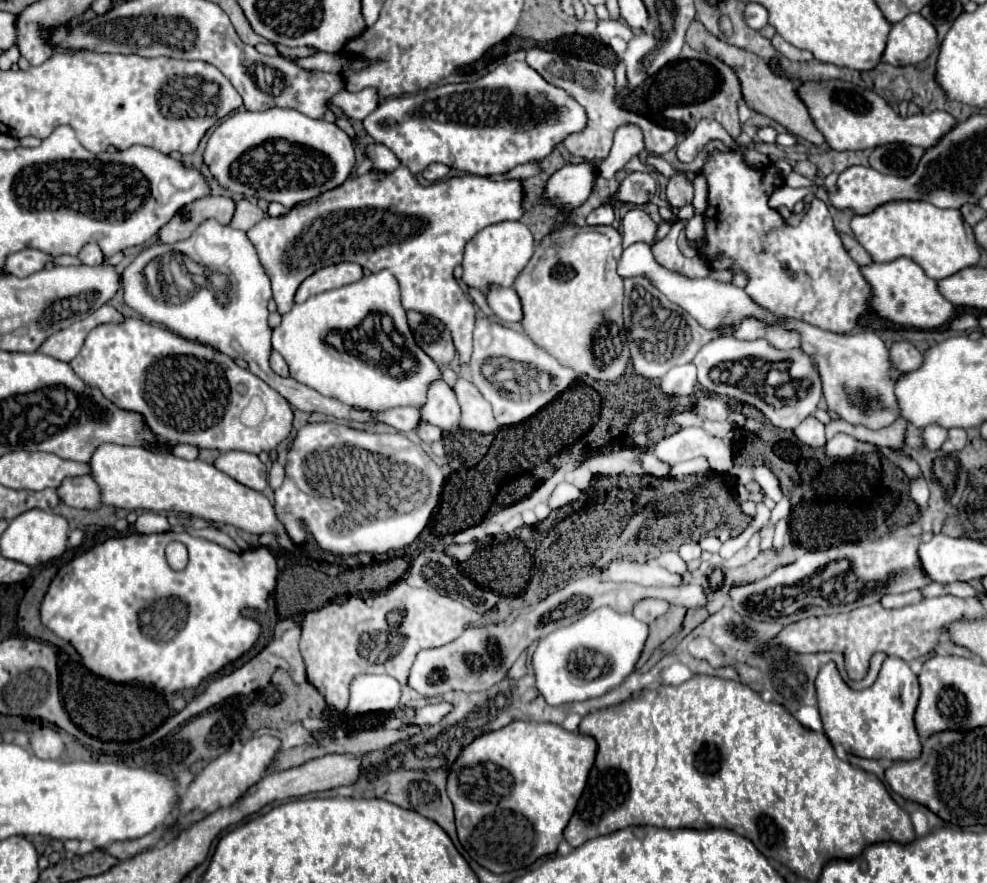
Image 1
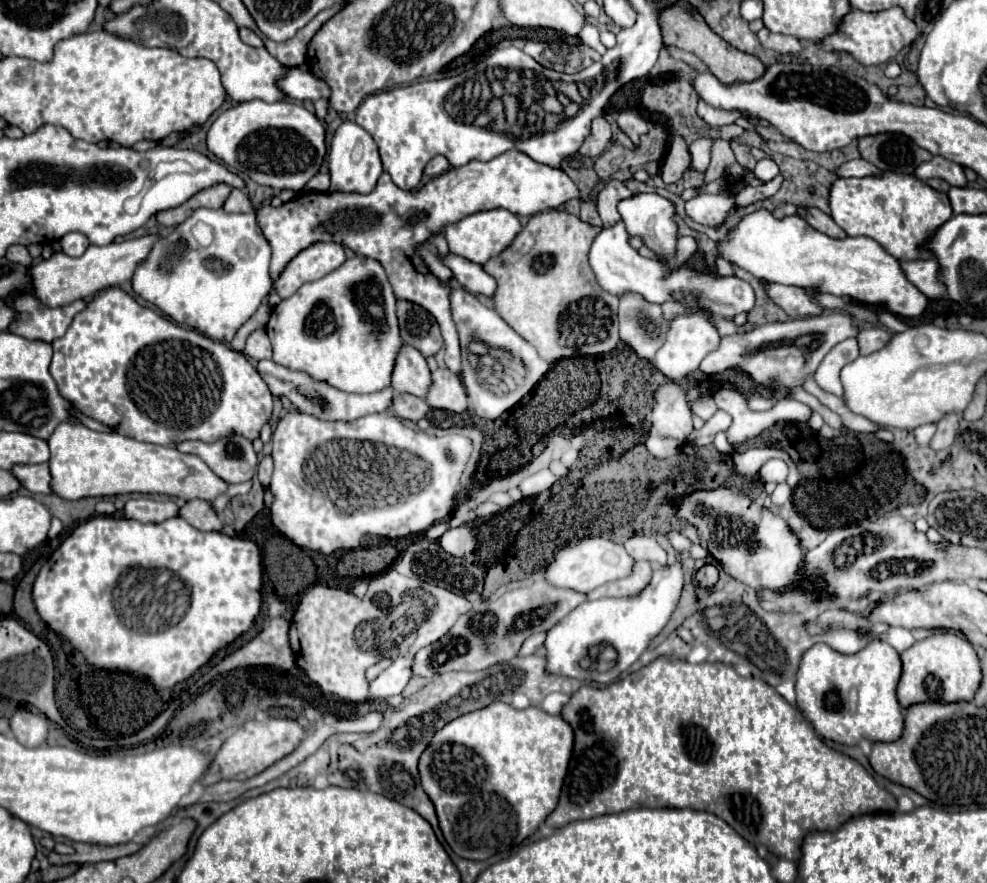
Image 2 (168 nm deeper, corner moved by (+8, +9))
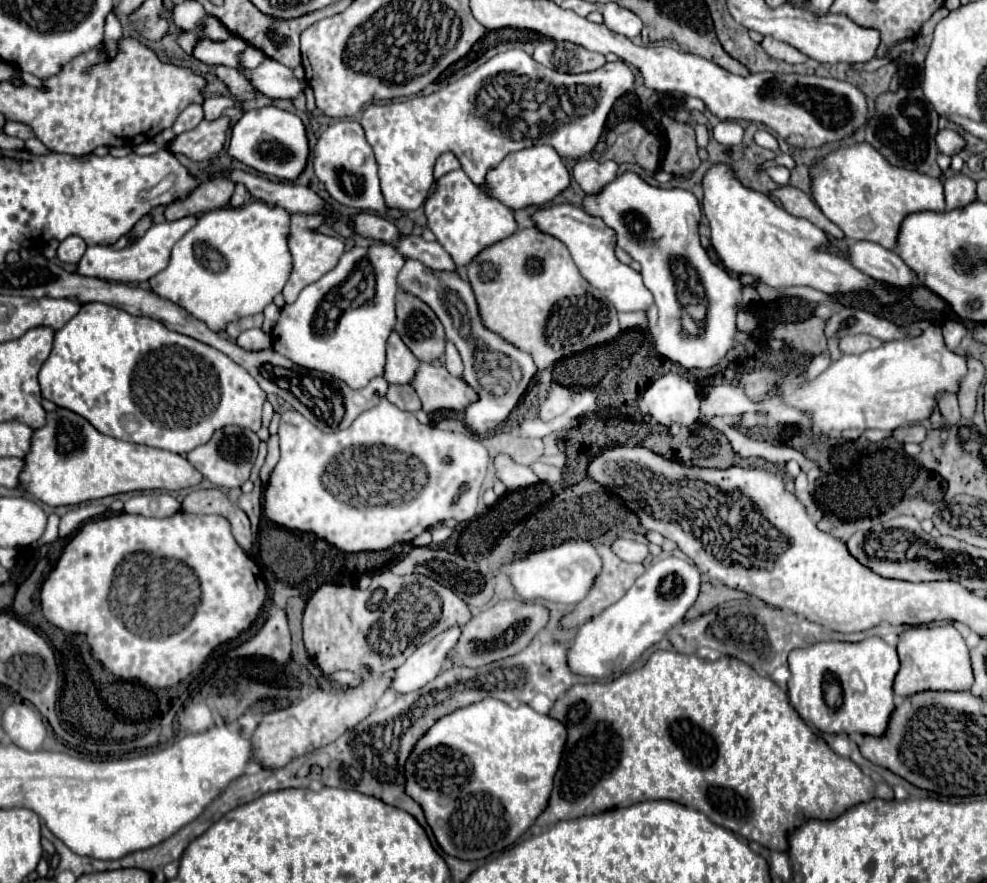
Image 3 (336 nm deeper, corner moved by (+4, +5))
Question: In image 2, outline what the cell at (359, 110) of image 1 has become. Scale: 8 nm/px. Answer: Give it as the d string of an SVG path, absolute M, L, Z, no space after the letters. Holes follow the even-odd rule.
M290 69L288 75L280 81L280 89L292 97L292 99L330 99L330 89L324 81L320 81L318 77L314 77L312 73L304 73L300 69Z

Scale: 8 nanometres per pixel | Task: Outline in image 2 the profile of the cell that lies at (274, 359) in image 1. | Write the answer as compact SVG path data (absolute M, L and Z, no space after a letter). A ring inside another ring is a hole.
M254 331L248 341L246 341L246 349L244 349L244 355L256 359L256 361L262 361L262 359L272 359L272 345L270 345L270 339L266 335L266 331Z

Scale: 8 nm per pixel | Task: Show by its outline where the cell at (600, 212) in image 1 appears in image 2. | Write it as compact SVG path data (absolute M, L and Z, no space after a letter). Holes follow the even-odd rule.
M512 149L512 151L502 153L500 157L496 157L492 161L486 161L486 163L470 161L468 165L452 167L452 169L448 169L448 173L442 173L440 177L428 181L426 185L422 185L420 189L414 189L414 191L406 191L406 189L400 189L398 185L394 185L394 181L388 177L388 173L382 173L380 181L376 183L376 189L372 193L366 193L366 195L362 195L362 193L316 193L316 191L308 191L306 197L302 195L302 199L300 199L296 195L294 199L290 199L288 203L282 203L276 209L270 207L270 205L258 207L256 209L256 221L258 221L266 241L270 243L270 249L272 249L272 263L270 263L272 281L276 281L276 277L280 277L280 273L286 269L286 265L288 265L288 261L292 261L292 257L296 257L300 251L304 251L310 245L320 243L320 241L334 241L338 245L344 245L344 247L352 249L356 255L372 257L372 259L380 261L382 267L386 269L386 275L388 275L388 281L394 289L394 295L398 299L412 301L412 303L424 307L426 311L430 311L436 317L436 321L440 325L440 331L442 331L442 337L444 337L444 345L446 345L446 357L444 357L446 367L452 373L460 373L460 341L458 341L458 331L456 331L456 323L452 319L452 307L450 307L452 287L442 283L428 269L424 259L416 253L416 245L420 245L420 243L428 241L430 237L442 233L444 225L456 223L456 221L460 221L460 219L464 219L472 213L480 213L480 211L488 211L488 209L508 209L516 215L536 215L536 213L542 213L542 211L548 211L548 209L556 209L558 205L562 205L568 199L582 201L578 187L572 183L572 179L562 169L536 163L528 155ZM388 213L398 215L398 221L400 221L400 225L396 225L398 229L396 227L394 229L388 229L388 227L380 229L378 227Z

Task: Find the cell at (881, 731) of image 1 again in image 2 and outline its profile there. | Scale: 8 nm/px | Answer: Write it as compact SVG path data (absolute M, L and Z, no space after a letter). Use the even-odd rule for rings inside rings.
M874 639L856 655L840 655L824 643L810 647L796 673L796 707L814 725L814 729L830 741L856 745L862 739L870 743L898 741L904 731L904 713L896 697L902 661L892 645ZM858 689L858 701L842 705L842 693L850 695Z

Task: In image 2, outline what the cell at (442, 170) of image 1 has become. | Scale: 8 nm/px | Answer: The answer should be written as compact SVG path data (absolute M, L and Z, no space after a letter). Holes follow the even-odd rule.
M436 155L436 157L432 157L432 159L428 161L424 173L430 175L430 177L438 177L438 175L442 175L444 171L448 171L448 167L450 167L450 163L448 163L442 155Z

